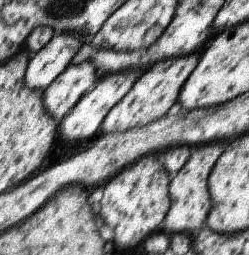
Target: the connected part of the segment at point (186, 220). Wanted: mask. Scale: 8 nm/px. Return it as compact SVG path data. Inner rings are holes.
M209 143L194 148L185 166L170 179L168 193L171 201L171 208L162 222L161 231L168 236L175 233L183 233L192 238L195 234L205 227L209 209L211 209L211 197L208 191L208 178L217 162L221 157L225 143Z

